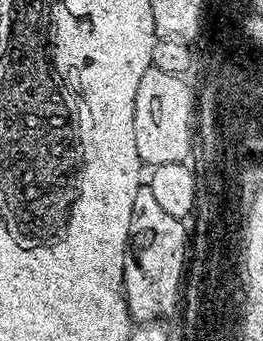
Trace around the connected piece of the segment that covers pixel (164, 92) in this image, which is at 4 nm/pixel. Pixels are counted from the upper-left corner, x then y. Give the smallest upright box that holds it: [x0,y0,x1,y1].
[134,66,196,166]

